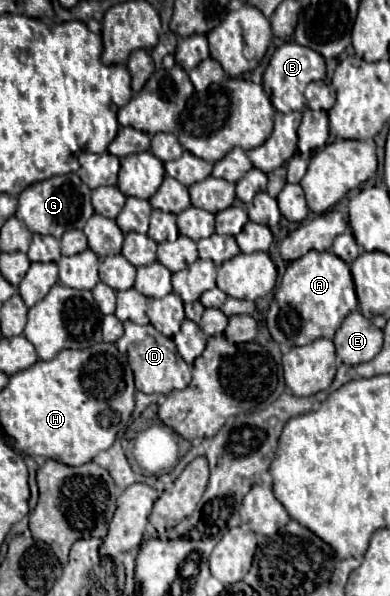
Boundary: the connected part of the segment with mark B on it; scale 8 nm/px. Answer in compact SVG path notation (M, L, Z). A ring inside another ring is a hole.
M285 42L273 52L273 56L269 60L269 66L263 74L263 88L265 88L267 96L271 98L271 104L279 112L287 114L287 112L293 112L293 110L303 110L305 102L307 102L305 96L303 96L305 86L313 80L323 80L325 72L327 72L325 60L319 52L305 48L305 46L299 46L297 42Z

